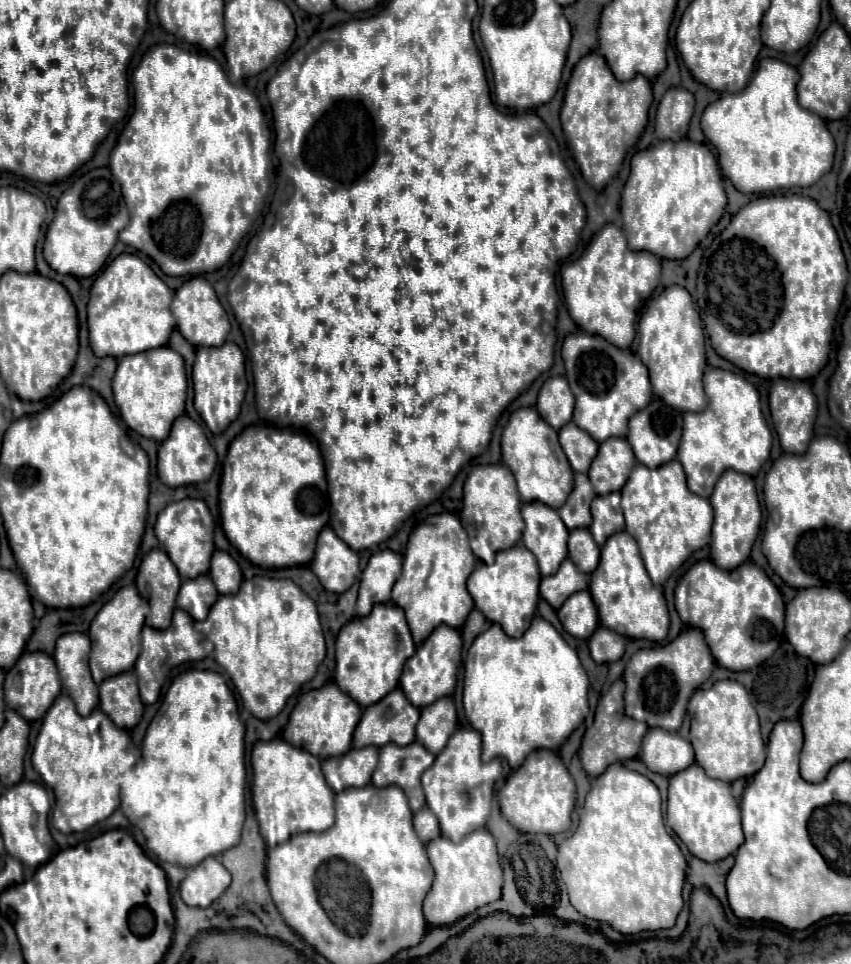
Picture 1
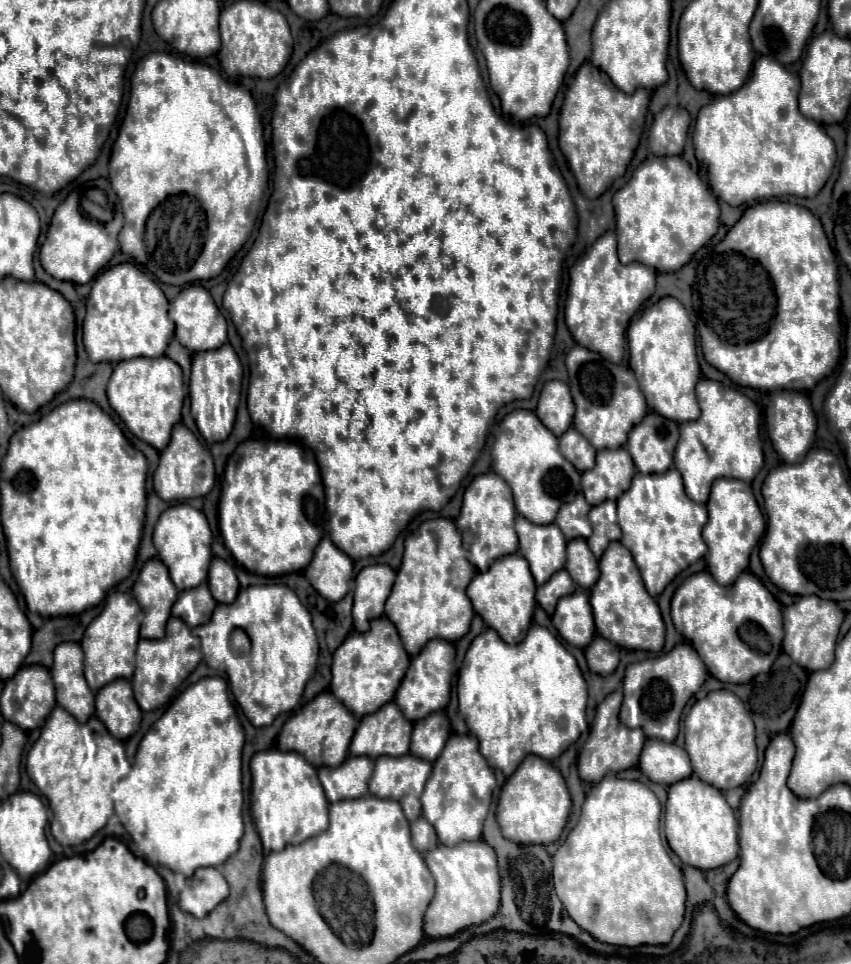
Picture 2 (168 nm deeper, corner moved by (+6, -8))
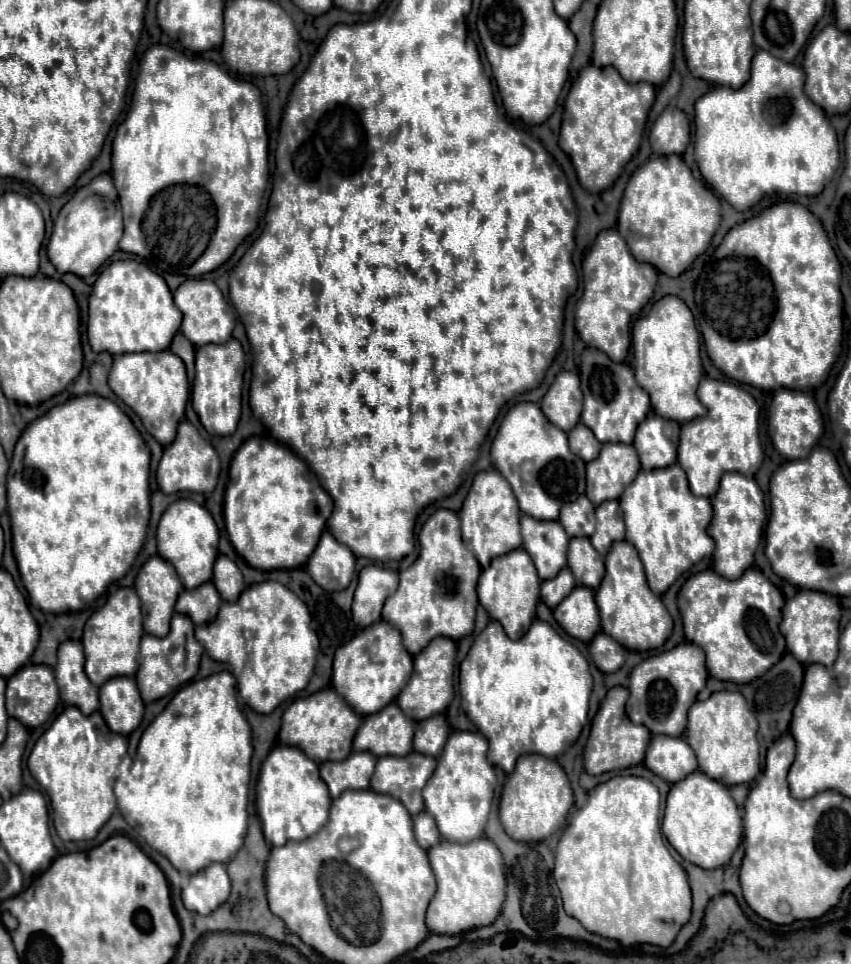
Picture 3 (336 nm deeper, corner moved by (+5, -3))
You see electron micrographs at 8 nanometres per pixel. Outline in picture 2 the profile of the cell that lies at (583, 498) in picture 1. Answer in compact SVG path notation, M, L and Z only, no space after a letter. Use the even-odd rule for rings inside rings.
M578 494L574 502L568 502L560 508L560 512L556 516L556 524L564 532L566 540L590 536L588 512L590 512L590 506L588 506L588 502L584 500L582 494Z

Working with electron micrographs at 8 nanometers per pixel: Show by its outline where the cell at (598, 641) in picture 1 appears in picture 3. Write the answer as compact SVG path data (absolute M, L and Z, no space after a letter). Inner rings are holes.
M603 631L597 633L589 643L589 653L601 673L617 671L623 665L623 657L625 657L625 649Z

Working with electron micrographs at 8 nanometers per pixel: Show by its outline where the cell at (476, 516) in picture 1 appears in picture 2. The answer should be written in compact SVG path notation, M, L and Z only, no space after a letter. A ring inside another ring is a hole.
M494 472L480 474L464 492L464 502L460 516L456 518L456 528L462 534L462 544L466 558L480 570L486 572L498 558L514 554L518 550L518 536L514 532L516 508L512 500L512 490Z

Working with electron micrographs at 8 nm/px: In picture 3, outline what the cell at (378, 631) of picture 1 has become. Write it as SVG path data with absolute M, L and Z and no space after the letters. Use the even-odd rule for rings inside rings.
M377 621L335 651L333 687L359 713L371 715L395 701L413 671L413 657L401 643L401 633L387 621Z

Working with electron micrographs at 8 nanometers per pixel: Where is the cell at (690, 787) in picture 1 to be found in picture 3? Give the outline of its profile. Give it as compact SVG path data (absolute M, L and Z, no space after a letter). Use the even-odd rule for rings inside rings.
M695 771L671 787L661 831L685 861L691 861L703 869L717 869L727 865L739 847L743 837L743 823L737 805L725 785L709 779L701 771Z

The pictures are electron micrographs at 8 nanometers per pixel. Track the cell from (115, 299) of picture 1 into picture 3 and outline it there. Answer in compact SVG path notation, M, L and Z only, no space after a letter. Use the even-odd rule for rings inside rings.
M113 261L95 281L93 293L89 297L89 321L87 339L95 353L107 351L111 355L133 353L133 351L165 351L171 345L173 335L179 331L181 311L173 305L173 295L157 273L139 261Z

